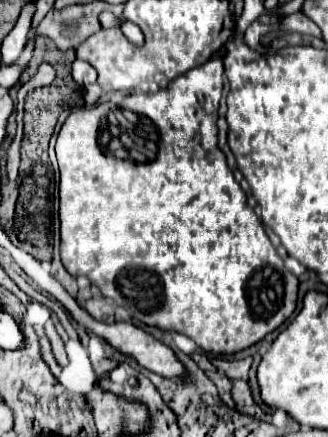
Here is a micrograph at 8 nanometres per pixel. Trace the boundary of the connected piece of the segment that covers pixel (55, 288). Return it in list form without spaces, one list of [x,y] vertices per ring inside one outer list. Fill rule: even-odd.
[[[54,281],[54,283],[50,285],[48,293],[54,295],[60,303],[66,305],[70,317],[74,317],[76,323],[80,323],[88,333],[94,333],[94,335],[102,337],[102,339],[104,339],[112,349],[116,349],[118,353],[122,353],[122,355],[126,355],[126,357],[138,361],[138,365],[142,365],[142,367],[146,367],[146,369],[150,369],[150,371],[154,371],[154,373],[158,373],[158,375],[166,375],[166,377],[182,375],[182,367],[184,367],[184,365],[176,359],[176,355],[172,353],[172,349],[166,347],[164,343],[160,343],[158,339],[154,339],[154,337],[152,337],[150,333],[146,333],[142,327],[132,325],[132,323],[124,323],[124,321],[116,321],[116,323],[108,325],[108,323],[102,323],[102,321],[92,319],[92,317],[90,317],[90,315],[88,315],[78,303],[76,303],[76,299],[74,299],[74,297],[72,297],[72,295],[70,295],[70,293],[68,293],[58,281]]]

